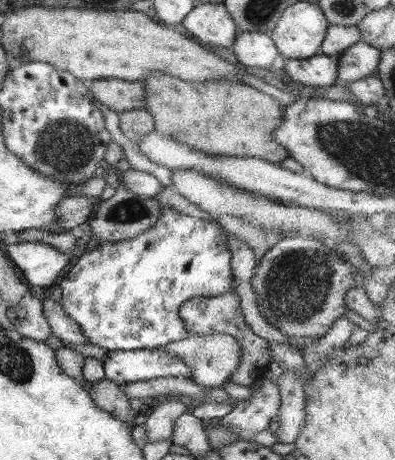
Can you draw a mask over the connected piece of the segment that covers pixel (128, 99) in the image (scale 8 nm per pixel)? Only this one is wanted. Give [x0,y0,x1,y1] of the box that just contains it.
[85,79,144,114]

